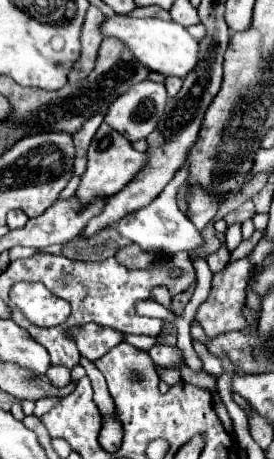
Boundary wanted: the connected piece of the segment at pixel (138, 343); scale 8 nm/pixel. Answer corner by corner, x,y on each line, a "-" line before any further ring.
124,336
124,340
140,350
148,350
156,344
156,338
154,336

